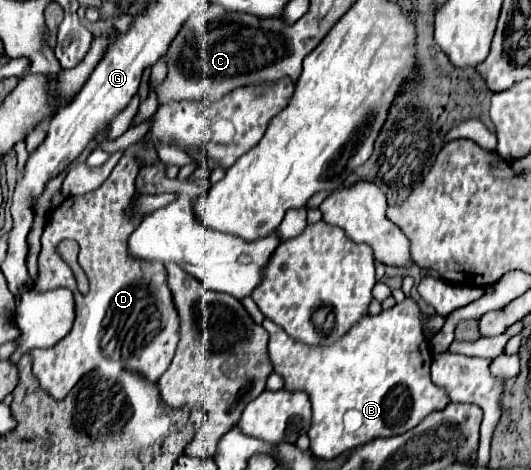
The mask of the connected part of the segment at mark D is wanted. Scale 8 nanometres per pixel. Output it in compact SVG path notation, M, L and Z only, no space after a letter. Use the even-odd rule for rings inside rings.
M124 153L104 185L92 193L66 197L64 203L52 213L42 233L42 253L38 257L40 277L34 285L38 291L68 287L76 297L76 321L72 331L50 349L34 349L32 365L42 389L54 399L64 399L78 379L94 369L94 355L106 349L108 339L118 337L120 355L124 355L124 367L128 371L142 373L150 381L158 381L168 369L178 339L180 319L172 293L166 283L166 269L160 261L142 261L128 253L128 237L142 221L142 215L132 215L132 203L138 199L134 179L140 171L140 163L134 155ZM72 239L80 245L78 263L90 279L90 293L78 293L76 279L68 263L56 253L60 241Z

